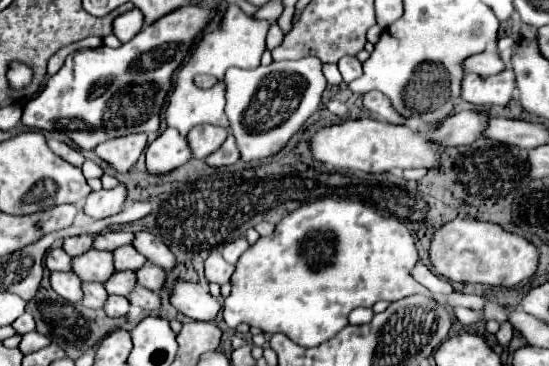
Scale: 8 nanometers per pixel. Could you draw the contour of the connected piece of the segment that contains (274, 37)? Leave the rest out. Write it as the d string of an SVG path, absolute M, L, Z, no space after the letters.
M270 22L270 30L268 30L268 38L266 38L266 46L268 46L268 50L276 48L276 46L282 42L282 38L284 38L284 32L280 30L278 22Z

